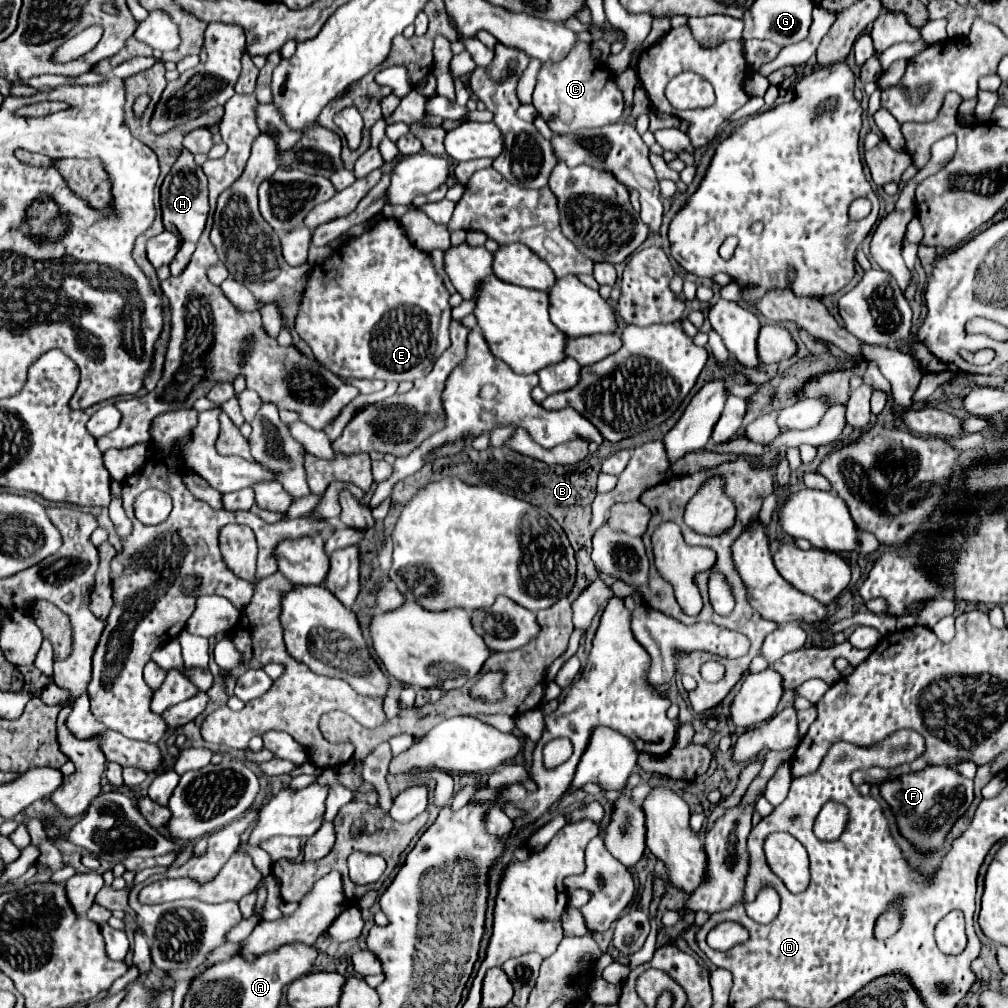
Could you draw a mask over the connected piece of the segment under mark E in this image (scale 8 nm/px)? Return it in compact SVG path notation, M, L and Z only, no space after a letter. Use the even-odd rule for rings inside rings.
M382 218L368 232L346 240L322 264L314 266L296 316L296 332L310 346L316 360L346 380L418 380L426 376L436 358L448 348L450 304L442 278L434 272L430 256L420 252L404 236L398 220Z

